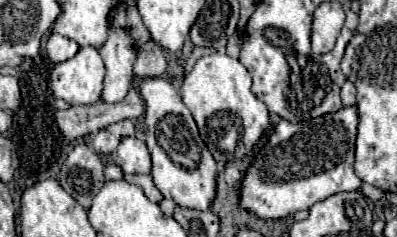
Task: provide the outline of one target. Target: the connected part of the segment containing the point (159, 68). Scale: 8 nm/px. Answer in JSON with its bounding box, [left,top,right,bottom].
[134,40,168,80]

